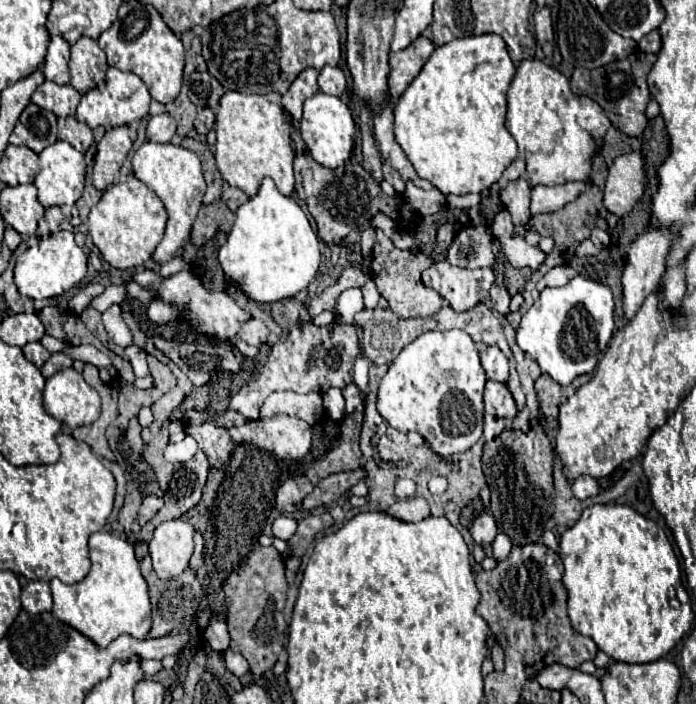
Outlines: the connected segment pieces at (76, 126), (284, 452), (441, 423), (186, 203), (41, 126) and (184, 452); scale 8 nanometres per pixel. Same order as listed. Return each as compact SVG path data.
M60 117L58 119L58 139L68 141L74 149L80 153L86 153L86 149L92 145L92 129L74 117Z
M288 415L246 421L244 427L234 427L230 433L238 441L254 443L260 449L274 451L282 459L304 457L310 451L314 439L314 427L310 423Z
M428 331L406 345L400 355L392 361L388 373L382 377L378 387L378 413L398 431L416 431L420 433L428 447L440 457L460 453L470 449L482 437L482 391L486 383L486 373L478 359L478 349L466 331Z
M144 141L132 157L132 167L134 167L134 175L162 199L168 211L168 225L166 225L164 239L154 251L154 261L162 265L180 253L182 245L188 241L192 223L202 205L202 197L206 193L206 181L202 175L200 159L194 151L184 149L182 145Z
M30 103L10 135L12 145L26 145L34 153L40 153L44 147L56 143L56 115Z
M186 435L184 441L180 441L180 443L170 443L170 445L166 447L166 451L164 451L164 457L166 457L168 461L172 461L172 463L184 463L184 461L188 461L190 457L194 457L196 451L198 451L196 441L194 441L190 435Z

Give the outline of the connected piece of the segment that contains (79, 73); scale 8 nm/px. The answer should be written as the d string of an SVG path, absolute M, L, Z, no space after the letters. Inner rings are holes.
M80 37L70 47L68 65L70 65L70 75L72 75L70 85L80 93L84 93L104 81L104 73L106 73L104 53L100 51L100 47L94 39Z

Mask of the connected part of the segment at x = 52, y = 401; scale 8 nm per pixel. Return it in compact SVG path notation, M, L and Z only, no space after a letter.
M68 367L46 379L44 407L68 429L76 429L100 417L100 395L84 381L82 373Z

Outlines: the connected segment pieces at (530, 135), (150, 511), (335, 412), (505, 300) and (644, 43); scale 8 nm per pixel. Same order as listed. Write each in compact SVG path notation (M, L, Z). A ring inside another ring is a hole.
M526 59L518 65L508 89L506 127L524 155L528 183L562 185L588 179L592 155L602 145L610 121L596 101L574 95L560 71L538 59Z
M150 495L150 497L144 497L144 503L138 511L137 521L140 523L140 526L143 526L144 523L147 523L162 509L164 505L164 499L158 497L158 495Z
M332 387L332 389L328 389L328 391L322 395L322 399L324 399L324 407L326 407L328 417L332 417L334 421L340 421L340 419L344 417L344 413L346 413L342 391L340 391L338 387Z
M494 283L492 289L490 289L490 301L492 301L492 307L502 313L502 315L508 315L508 303L510 303L510 295L506 291L506 287L502 283Z
M654 29L652 33L648 33L640 43L638 43L638 47L644 51L644 53L658 53L660 51L660 33Z

